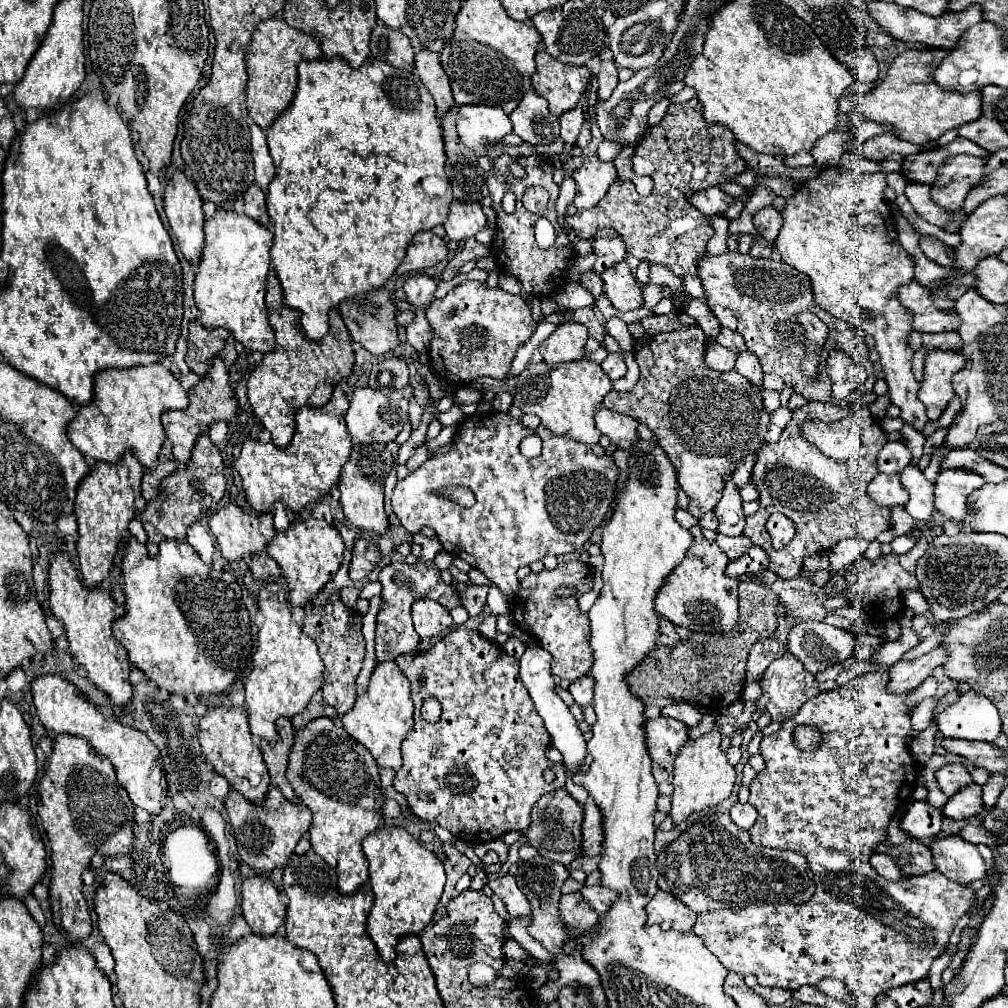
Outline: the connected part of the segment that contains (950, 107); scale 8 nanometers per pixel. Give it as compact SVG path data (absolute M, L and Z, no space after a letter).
M908 49L900 53L892 61L886 79L870 89L864 97L854 99L854 111L878 125L890 125L892 135L914 145L924 145L932 139L938 139L948 129L976 121L982 105L978 91L962 95L946 91L932 81L932 71L938 67L938 63L942 63L944 57L944 49Z

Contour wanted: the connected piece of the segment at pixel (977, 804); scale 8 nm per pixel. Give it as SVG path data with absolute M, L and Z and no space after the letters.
M970 783L962 787L958 793L954 793L954 797L948 799L942 813L950 819L968 819L972 815L978 815L982 809L984 809L982 787L976 783Z

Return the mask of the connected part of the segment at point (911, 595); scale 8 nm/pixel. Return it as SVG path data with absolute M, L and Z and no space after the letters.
M906 591L906 593L902 595L902 601L904 601L904 605L910 605L916 615L926 613L926 609L928 609L928 603L926 603L926 599L922 597L920 591Z

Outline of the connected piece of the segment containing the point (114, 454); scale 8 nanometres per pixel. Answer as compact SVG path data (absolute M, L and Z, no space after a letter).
M160 363L136 365L130 369L104 369L94 375L92 401L78 407L76 417L68 423L68 439L92 461L118 463L128 449L146 469L150 469L166 439L160 415L170 407L186 407L186 403L188 397L184 387Z

